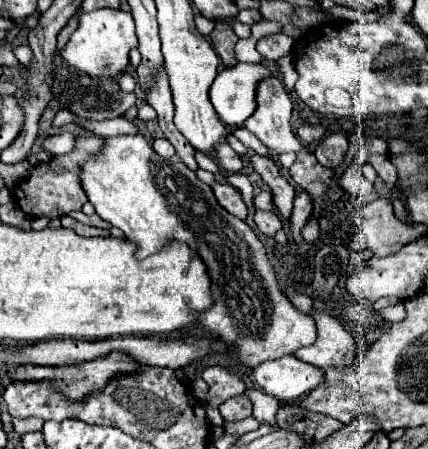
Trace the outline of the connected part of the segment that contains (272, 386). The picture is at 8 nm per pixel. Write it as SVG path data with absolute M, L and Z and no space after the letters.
M294 355L260 363L252 373L256 377L256 383L268 395L274 395L280 403L282 399L294 401L314 391L314 387L322 387L322 383L326 383L324 371L320 367L302 363Z

